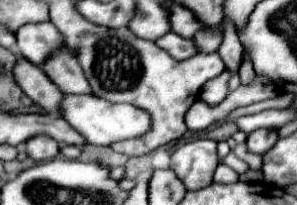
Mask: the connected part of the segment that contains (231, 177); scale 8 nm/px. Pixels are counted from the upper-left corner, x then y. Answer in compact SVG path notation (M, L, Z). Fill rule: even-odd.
M219 165L215 169L213 177L215 177L213 183L235 183L235 181L239 181L239 175L231 167L227 167L227 165Z

